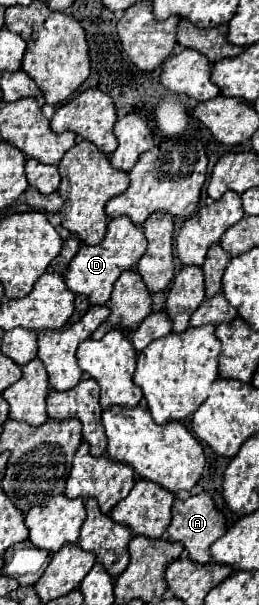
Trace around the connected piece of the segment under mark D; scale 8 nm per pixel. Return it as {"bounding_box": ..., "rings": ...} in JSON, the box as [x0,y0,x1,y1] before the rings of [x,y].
{"bounding_box":[65,217,147,305],"rings":[[[115,217],[107,223],[107,235],[99,245],[81,245],[81,249],[69,263],[65,283],[73,293],[87,295],[89,303],[107,305],[119,275],[127,269],[133,269],[141,259],[141,255],[145,253],[145,249],[147,249],[147,237],[143,233],[143,227],[131,223],[131,219],[127,217]]]}

